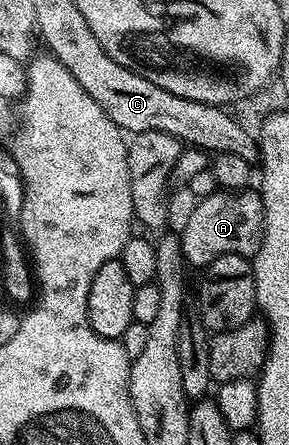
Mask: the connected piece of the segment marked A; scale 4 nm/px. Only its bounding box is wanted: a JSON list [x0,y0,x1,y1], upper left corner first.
[179,191,263,267]

